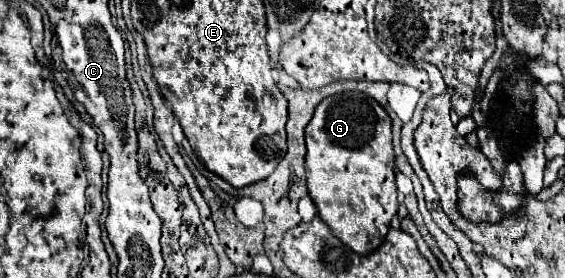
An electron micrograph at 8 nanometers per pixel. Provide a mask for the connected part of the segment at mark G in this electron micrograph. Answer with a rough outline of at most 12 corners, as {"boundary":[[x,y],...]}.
{"boundary":[[335,94],[305,128],[307,188],[353,252],[397,214],[391,118]]}

